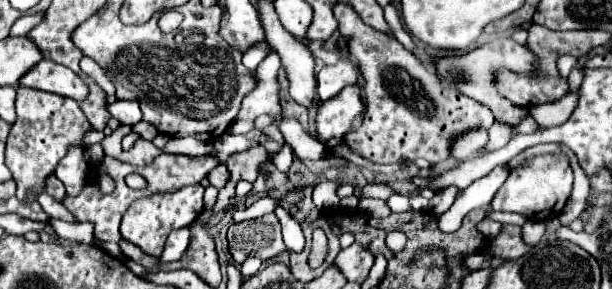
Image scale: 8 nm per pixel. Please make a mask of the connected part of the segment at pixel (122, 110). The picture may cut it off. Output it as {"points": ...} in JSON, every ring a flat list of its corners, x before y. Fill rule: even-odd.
{"points":[[115,101,109,103,109,113,123,125,135,125,141,121,141,109,137,101]]}

